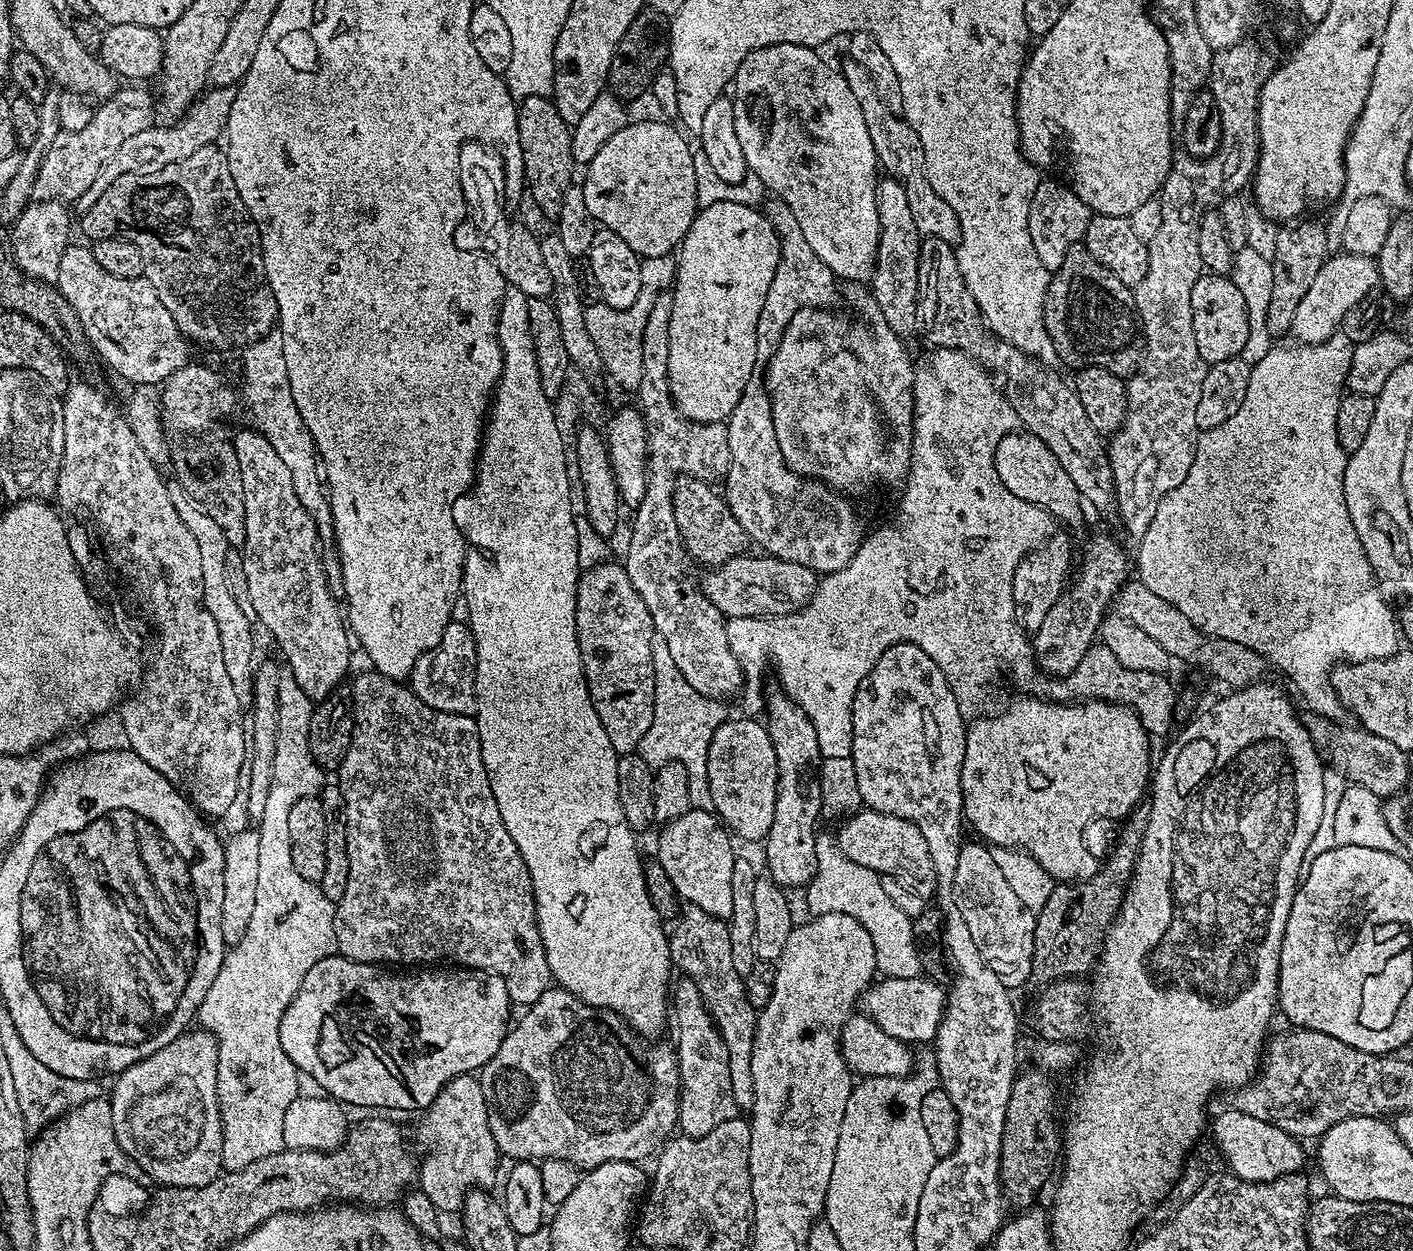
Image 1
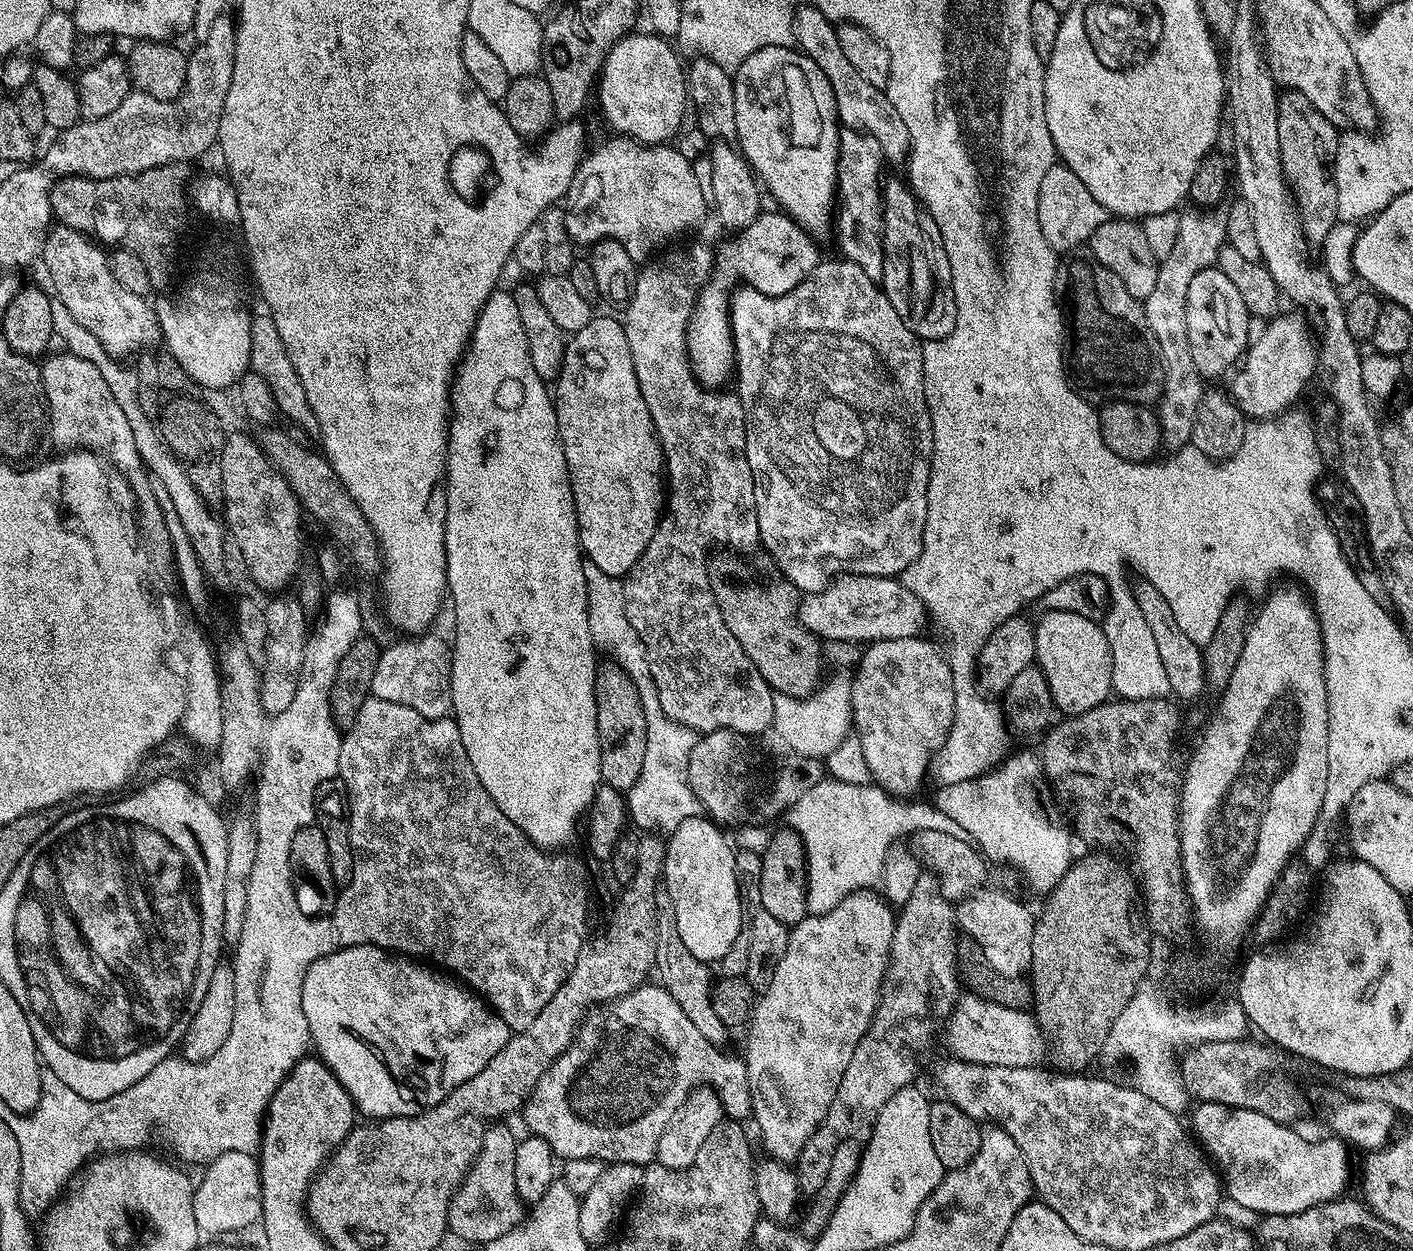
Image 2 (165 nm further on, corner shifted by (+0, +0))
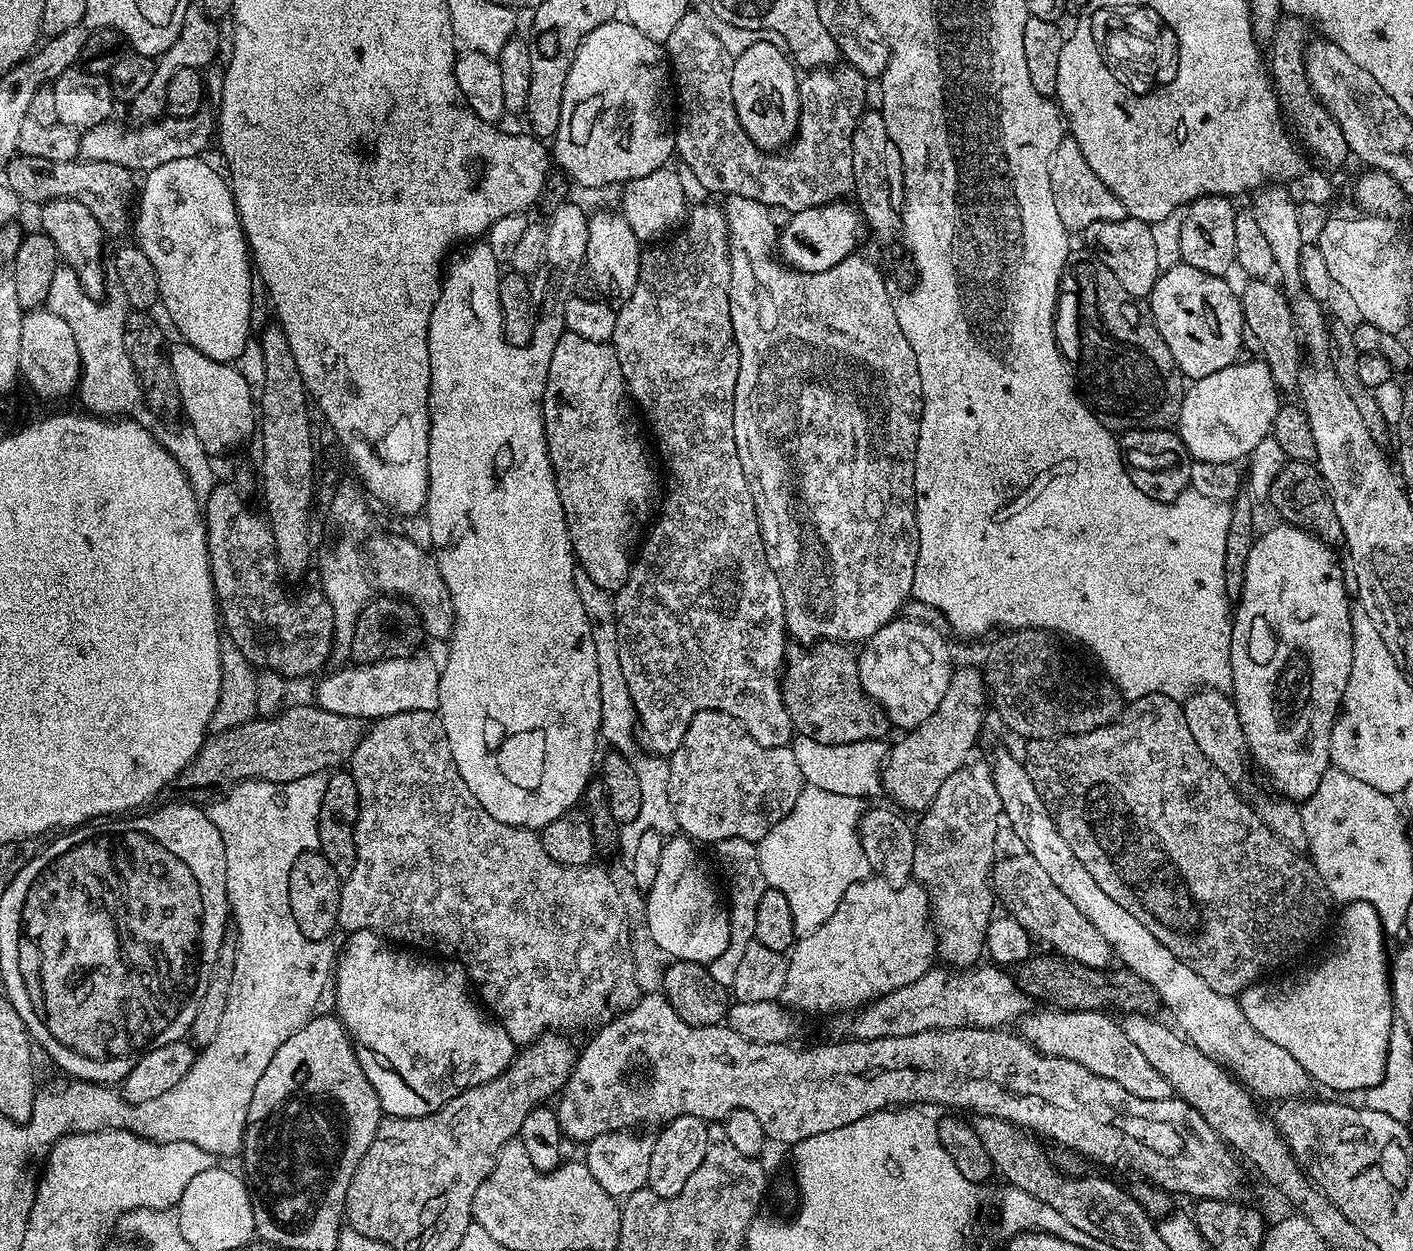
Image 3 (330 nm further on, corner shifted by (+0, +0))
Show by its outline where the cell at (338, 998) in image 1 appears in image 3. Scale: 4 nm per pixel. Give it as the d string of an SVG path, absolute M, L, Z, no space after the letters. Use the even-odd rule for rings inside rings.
M354 932L347 939L348 941L344 944L344 952L342 948L334 965L334 988L336 984L336 1009L334 1012L338 1019L344 1023L348 1038L351 1040L353 1048L356 1049L358 1062L362 1066L370 1086L374 1086L374 1090L378 1094L381 1113L388 1116L428 1116L439 1109L436 1104L441 1107L454 1099L459 1092L490 1082L508 1069L512 1057L518 1051L518 1046L510 1038L510 1034L506 1034L503 1026L478 1003L477 997L470 987L468 971L463 964L447 958L429 958L427 955L417 954L415 951L405 950L400 946L393 946L385 937L376 932Z

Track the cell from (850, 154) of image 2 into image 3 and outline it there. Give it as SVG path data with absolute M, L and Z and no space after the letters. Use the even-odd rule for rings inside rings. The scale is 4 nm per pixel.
M695 10L685 12L682 22L674 26L674 34L666 42L667 58L674 77L674 96L678 101L678 127L675 129L675 155L680 164L694 170L698 182L706 186L709 194L724 192L733 196L762 202L766 207L786 206L793 212L801 212L814 206L834 204L853 195L854 154L852 139L854 126L866 111L869 77L847 66L825 66L805 71L800 82L800 127L791 144L783 150L767 153L754 143L742 130L732 101L731 56L718 42L711 23L703 20Z

